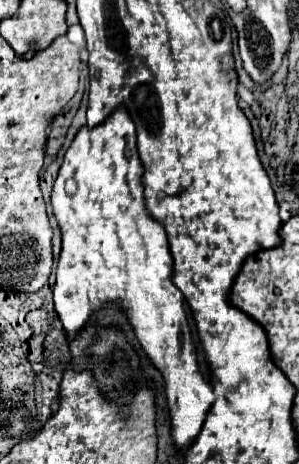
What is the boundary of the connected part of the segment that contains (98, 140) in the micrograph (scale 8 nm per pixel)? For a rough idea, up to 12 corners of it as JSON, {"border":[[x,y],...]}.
{"border":[[124,108],[52,190],[54,304],[120,302],[188,448],[214,402]]}

